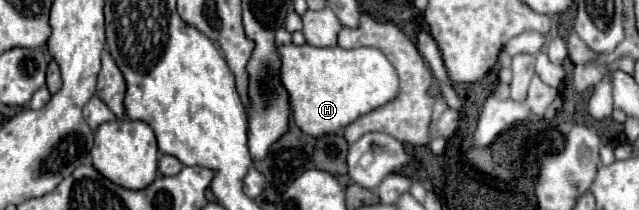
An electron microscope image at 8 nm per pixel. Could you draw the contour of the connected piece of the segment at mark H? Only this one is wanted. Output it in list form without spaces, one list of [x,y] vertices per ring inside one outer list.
[[[279,44],[277,50],[281,54],[281,84],[289,92],[289,106],[295,124],[309,136],[339,132],[341,128],[345,128],[345,124],[357,120],[357,116],[363,116],[365,112],[371,112],[373,108],[379,108],[381,104],[393,100],[393,96],[397,96],[397,72],[377,48],[359,46],[345,50],[341,46],[317,48],[311,44]]]

